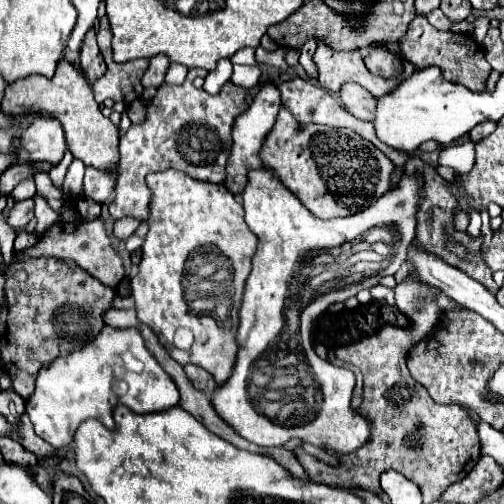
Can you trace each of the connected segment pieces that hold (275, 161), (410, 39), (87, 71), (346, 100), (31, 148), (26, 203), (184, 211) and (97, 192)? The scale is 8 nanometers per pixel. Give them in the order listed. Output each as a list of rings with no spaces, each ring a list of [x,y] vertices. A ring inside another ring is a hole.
[[[280,108],[272,132],[266,136],[262,154],[266,168],[274,170],[280,182],[308,208],[316,218],[352,216],[370,206],[372,200],[388,192],[396,166],[372,142],[348,128],[304,126]],[[342,196],[348,196],[344,202]]]
[[[416,16],[410,22],[408,32],[406,32],[404,40],[400,42],[400,52],[416,68],[426,68],[426,66],[442,68],[446,80],[450,80],[454,84],[462,84],[472,92],[484,92],[486,80],[492,72],[492,66],[484,58],[484,48],[470,34],[440,32],[428,24],[426,16]]]
[[[94,28],[84,38],[84,48],[80,50],[80,70],[84,72],[84,76],[90,84],[94,84],[94,80],[104,76],[104,72],[106,72],[106,62],[102,60],[102,54],[96,46],[96,30]]]
[[[350,82],[340,88],[338,96],[352,116],[356,116],[358,120],[372,120],[372,106],[376,104],[376,98],[372,98],[370,92]]]
[[[36,116],[36,120],[22,130],[18,164],[27,162],[50,162],[56,166],[64,152],[64,132],[58,120]]]
[[[20,200],[8,210],[8,224],[18,232],[34,218],[34,200]]]
[[[176,170],[148,174],[146,182],[152,192],[148,234],[142,244],[138,276],[130,281],[131,296],[136,300],[138,320],[154,330],[158,340],[178,364],[202,366],[220,384],[230,376],[236,358],[238,346],[234,342],[234,332],[238,324],[238,308],[242,302],[244,282],[252,268],[252,256],[256,252],[258,238],[244,220],[242,204],[224,188],[224,184],[192,180],[188,174]],[[178,328],[192,330],[194,342],[190,350],[176,350],[174,334]]]
[[[86,168],[86,176],[84,176],[84,196],[94,200],[96,204],[104,204],[112,190],[114,190],[114,176],[112,174],[104,174],[96,168]]]

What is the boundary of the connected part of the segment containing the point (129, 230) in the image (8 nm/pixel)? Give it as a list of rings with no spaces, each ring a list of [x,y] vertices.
[[[120,218],[120,220],[116,220],[114,222],[114,228],[112,228],[112,232],[114,232],[114,236],[118,238],[118,240],[126,240],[128,236],[132,236],[134,234],[134,230],[138,228],[138,224],[140,224],[140,220],[136,220],[136,218]]]

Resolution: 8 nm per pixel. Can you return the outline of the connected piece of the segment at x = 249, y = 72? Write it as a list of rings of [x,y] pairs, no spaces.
[[[234,66],[234,74],[232,74],[232,82],[234,84],[238,84],[238,86],[242,86],[242,88],[250,88],[248,92],[250,92],[250,96],[256,96],[258,94],[258,90],[260,90],[260,86],[262,84],[258,84],[260,82],[260,68],[258,66]]]

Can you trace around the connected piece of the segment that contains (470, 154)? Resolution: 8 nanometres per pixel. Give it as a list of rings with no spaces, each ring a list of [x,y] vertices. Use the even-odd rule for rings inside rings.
[[[464,142],[464,144],[458,144],[458,146],[442,148],[438,164],[440,166],[450,166],[460,174],[468,174],[476,164],[474,142]]]

